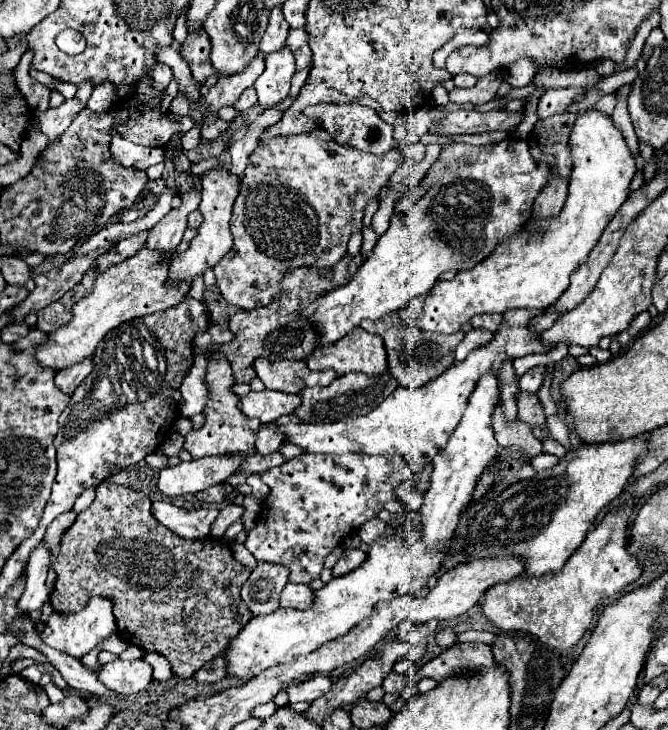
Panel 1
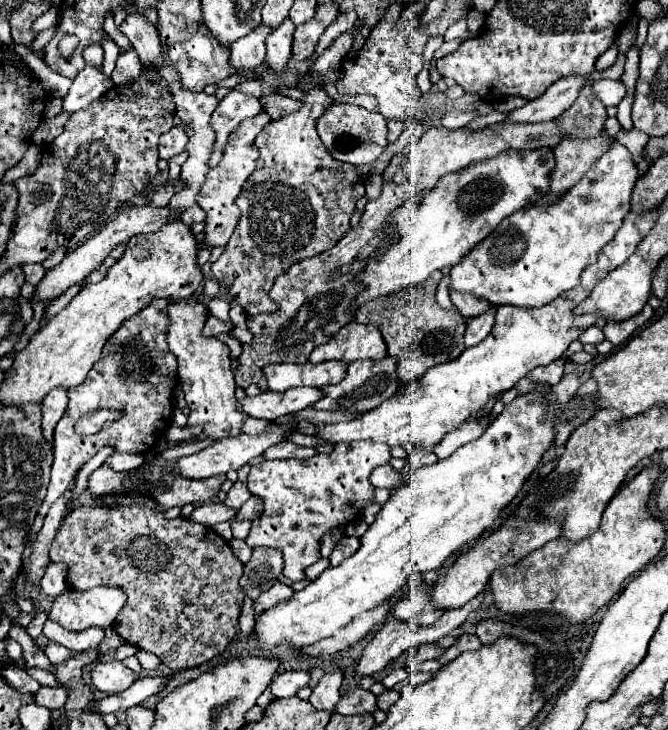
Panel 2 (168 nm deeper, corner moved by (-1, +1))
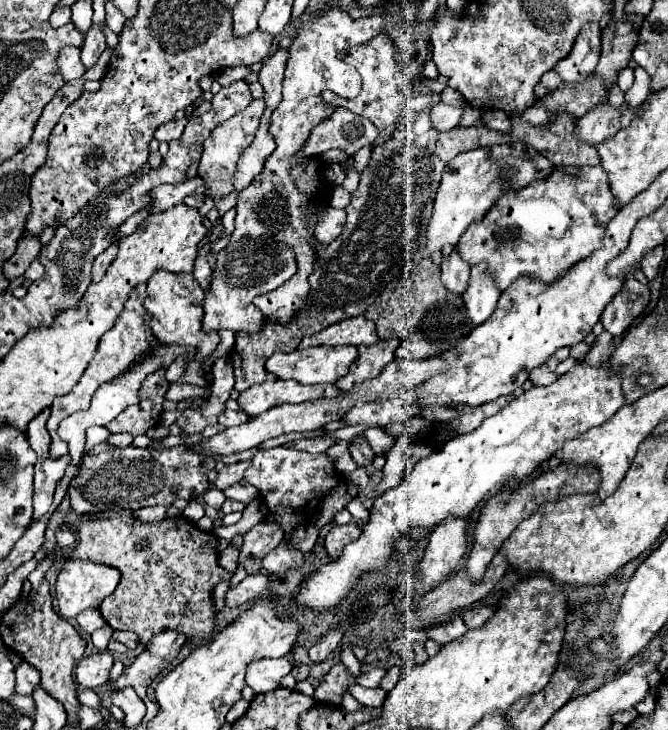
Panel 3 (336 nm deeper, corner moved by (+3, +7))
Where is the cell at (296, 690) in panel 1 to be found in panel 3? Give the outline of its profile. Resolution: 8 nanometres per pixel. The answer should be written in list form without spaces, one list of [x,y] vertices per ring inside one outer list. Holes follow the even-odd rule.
[[[263,659],[251,661],[249,669],[245,669],[245,683],[255,693],[267,693],[279,687],[281,677],[291,673],[291,663],[287,659]]]

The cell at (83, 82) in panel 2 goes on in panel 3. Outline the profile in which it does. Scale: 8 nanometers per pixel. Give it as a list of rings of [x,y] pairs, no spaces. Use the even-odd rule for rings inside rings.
[[[91,25],[85,35],[83,49],[81,49],[83,65],[93,67],[105,49],[107,49],[107,43],[105,43],[105,35],[101,31],[101,25]]]

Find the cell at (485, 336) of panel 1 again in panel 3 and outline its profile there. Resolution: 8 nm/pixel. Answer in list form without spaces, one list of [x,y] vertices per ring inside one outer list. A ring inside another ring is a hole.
[[[485,263],[473,265],[469,289],[465,289],[465,293],[463,293],[463,301],[465,301],[467,313],[475,325],[481,325],[485,319],[491,317],[491,313],[497,307],[499,295],[501,295],[501,289],[497,289],[497,285],[493,285],[493,277],[489,277]]]

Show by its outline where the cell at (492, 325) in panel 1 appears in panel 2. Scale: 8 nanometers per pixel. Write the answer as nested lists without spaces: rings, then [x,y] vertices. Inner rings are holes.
[[[451,293],[451,301],[453,305],[459,309],[459,313],[465,319],[471,319],[475,315],[483,315],[487,311],[493,309],[493,305],[489,305],[485,299],[477,299],[473,295],[461,295],[461,293]]]

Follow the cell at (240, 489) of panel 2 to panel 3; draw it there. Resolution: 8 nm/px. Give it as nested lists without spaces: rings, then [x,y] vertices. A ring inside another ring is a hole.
[[[239,461],[239,463],[233,463],[233,465],[225,465],[219,473],[217,473],[217,479],[215,479],[215,487],[217,489],[227,489],[231,485],[235,485],[237,481],[243,479],[243,473],[247,471],[251,463],[249,461]]]

